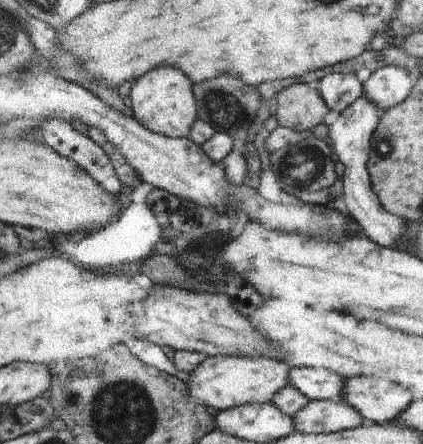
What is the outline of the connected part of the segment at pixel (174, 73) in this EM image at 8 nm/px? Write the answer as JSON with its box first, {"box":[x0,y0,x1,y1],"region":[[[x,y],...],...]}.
{"box":[130,66,198,138],"region":[[[171,66],[157,67],[133,86],[130,95],[133,115],[155,133],[172,138],[187,138],[198,114],[192,87],[192,81],[182,70]]]}

